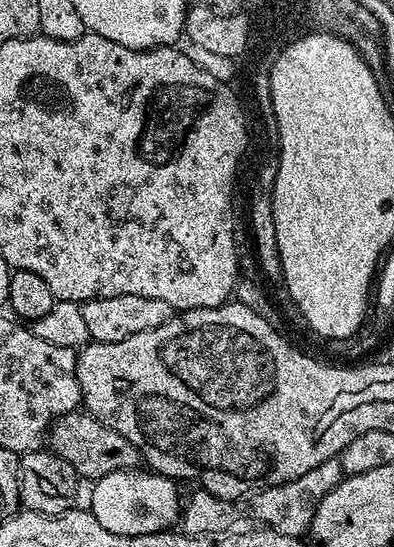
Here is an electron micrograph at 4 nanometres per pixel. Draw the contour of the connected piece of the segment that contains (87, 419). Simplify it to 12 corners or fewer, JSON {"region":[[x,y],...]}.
{"region":[[78,409],[59,416],[47,447],[82,480],[134,470],[140,451]]}

